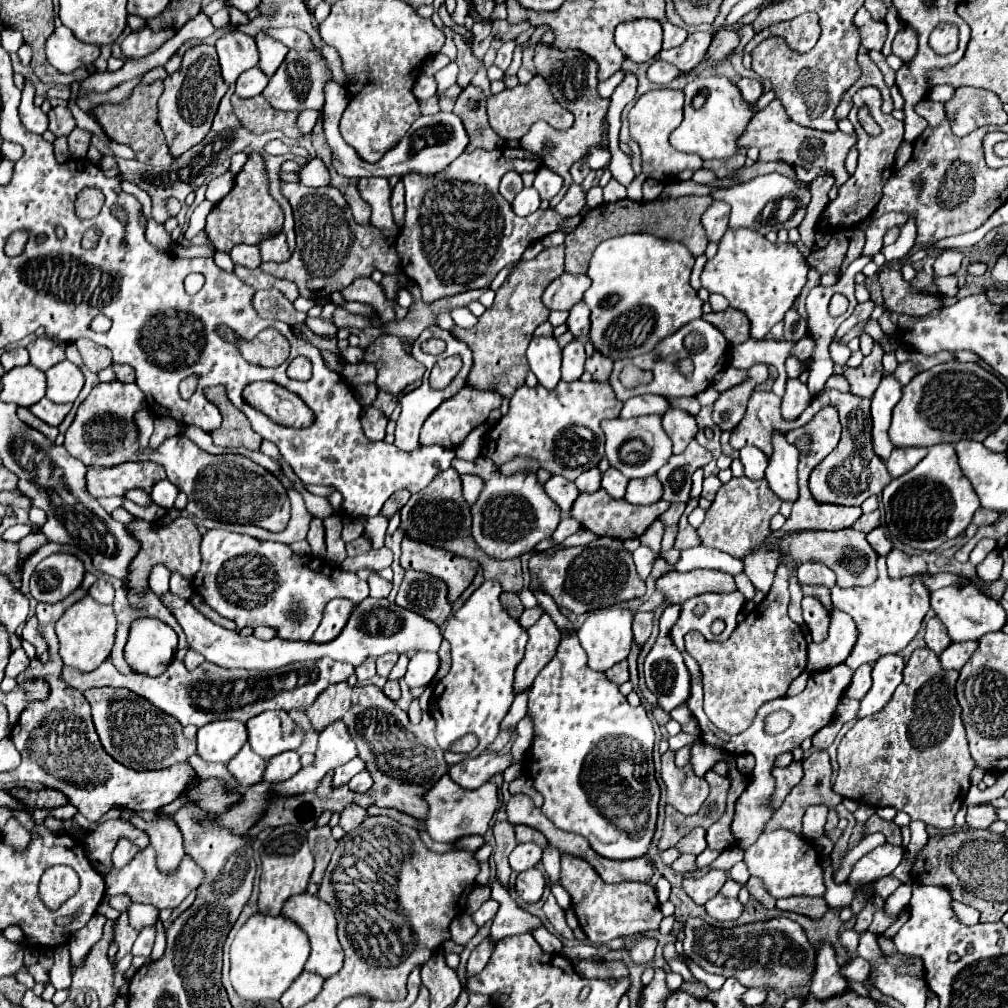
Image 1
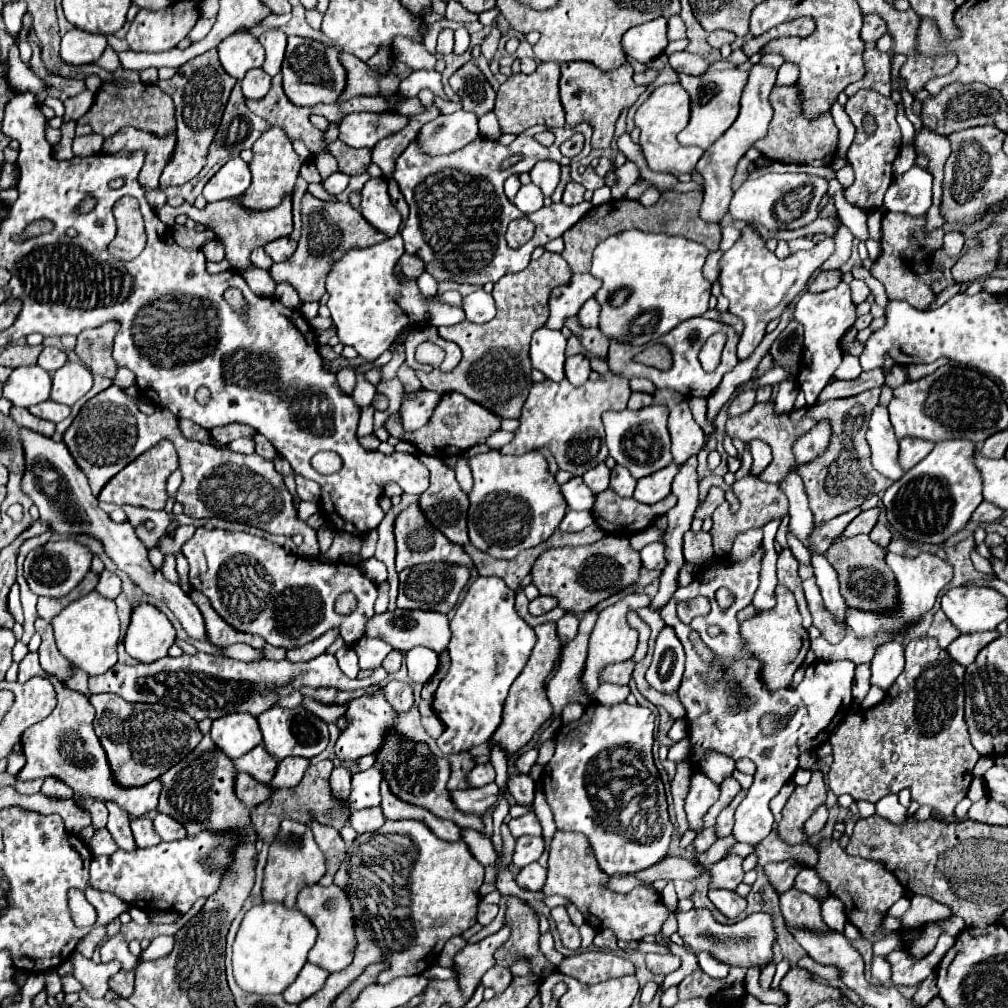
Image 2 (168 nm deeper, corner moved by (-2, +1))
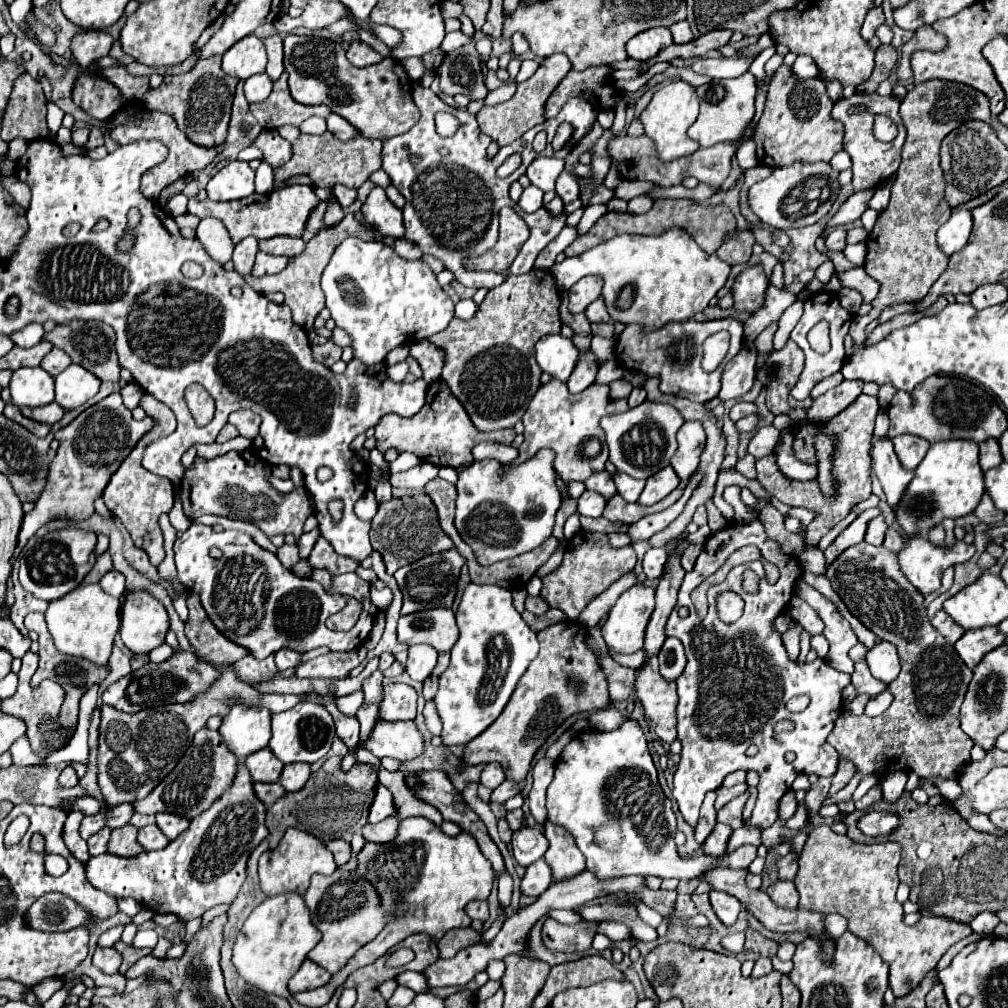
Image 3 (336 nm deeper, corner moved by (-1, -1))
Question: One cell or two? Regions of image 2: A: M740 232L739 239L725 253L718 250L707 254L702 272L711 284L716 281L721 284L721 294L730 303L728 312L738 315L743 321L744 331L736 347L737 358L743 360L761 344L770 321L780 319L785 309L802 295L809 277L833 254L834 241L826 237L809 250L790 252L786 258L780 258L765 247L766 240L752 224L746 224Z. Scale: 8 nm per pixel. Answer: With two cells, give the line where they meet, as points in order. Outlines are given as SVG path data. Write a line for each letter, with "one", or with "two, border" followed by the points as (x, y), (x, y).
A: two, border (723, 253), (718, 261), (717, 280)

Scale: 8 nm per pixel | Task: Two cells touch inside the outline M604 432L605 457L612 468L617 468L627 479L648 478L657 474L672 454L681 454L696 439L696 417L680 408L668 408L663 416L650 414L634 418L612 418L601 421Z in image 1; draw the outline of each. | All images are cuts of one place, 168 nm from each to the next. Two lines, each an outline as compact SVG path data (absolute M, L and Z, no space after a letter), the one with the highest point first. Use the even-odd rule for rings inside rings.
M670 407L661 418L663 430L672 443L672 454L683 453L700 430L696 417L683 409Z
M658 414L604 419L600 426L604 432L605 457L612 468L617 468L630 481L656 475L672 456L672 443Z

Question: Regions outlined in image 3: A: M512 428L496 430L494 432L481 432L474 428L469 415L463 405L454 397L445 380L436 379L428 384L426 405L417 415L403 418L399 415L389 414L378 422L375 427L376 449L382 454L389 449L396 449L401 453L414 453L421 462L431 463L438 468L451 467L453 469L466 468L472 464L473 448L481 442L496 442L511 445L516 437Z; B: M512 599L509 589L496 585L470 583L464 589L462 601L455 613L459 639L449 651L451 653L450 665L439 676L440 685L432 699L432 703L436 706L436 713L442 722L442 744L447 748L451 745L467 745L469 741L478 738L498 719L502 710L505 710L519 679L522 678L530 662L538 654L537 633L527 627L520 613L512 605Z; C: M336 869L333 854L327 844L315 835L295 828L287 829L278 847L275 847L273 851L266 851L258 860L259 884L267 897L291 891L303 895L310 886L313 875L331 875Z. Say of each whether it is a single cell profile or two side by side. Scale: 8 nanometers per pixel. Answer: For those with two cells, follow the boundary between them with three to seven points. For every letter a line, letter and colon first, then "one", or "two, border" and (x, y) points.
A: one
B: one
C: one

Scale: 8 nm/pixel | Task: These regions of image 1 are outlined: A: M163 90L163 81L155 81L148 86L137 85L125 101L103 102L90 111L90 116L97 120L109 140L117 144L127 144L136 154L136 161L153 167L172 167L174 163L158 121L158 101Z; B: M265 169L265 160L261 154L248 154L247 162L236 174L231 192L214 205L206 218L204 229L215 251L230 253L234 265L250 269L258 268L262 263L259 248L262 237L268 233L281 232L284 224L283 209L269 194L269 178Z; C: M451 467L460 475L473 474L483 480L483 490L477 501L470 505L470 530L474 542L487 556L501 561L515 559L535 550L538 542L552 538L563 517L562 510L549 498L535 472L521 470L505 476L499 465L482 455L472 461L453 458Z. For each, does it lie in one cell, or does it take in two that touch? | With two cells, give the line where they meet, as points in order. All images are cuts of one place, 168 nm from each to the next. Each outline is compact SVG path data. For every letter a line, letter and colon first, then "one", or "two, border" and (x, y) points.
A: one
B: two, border (258, 245), (241, 243), (235, 245), (230, 252)
C: one

